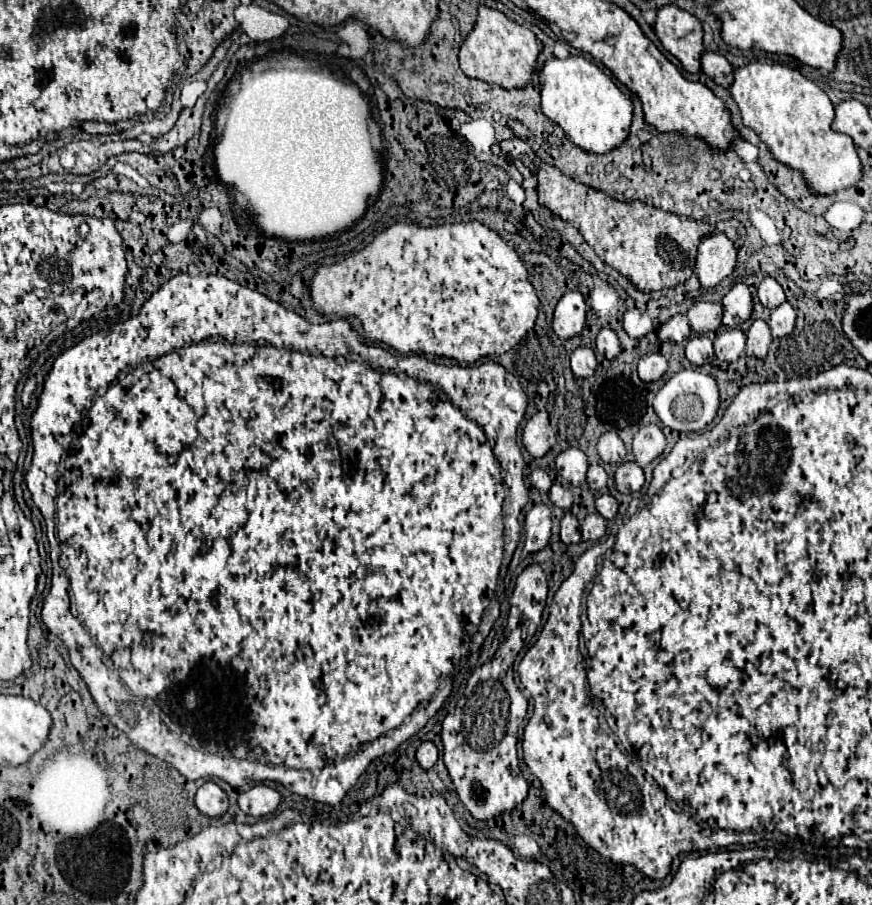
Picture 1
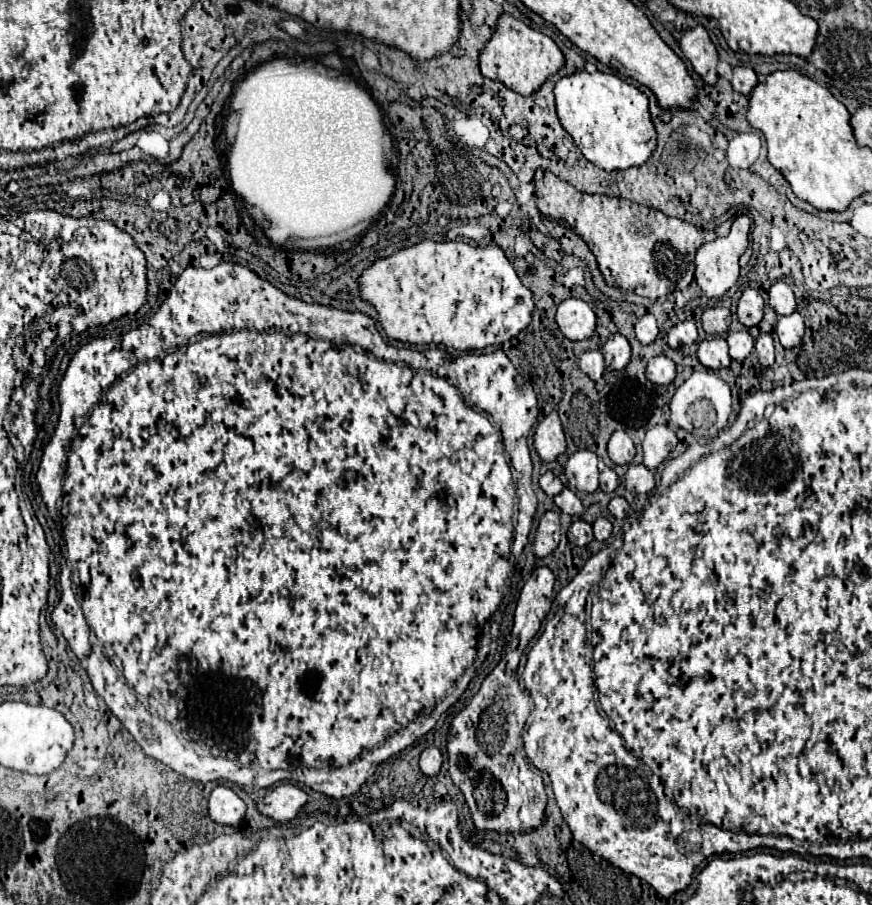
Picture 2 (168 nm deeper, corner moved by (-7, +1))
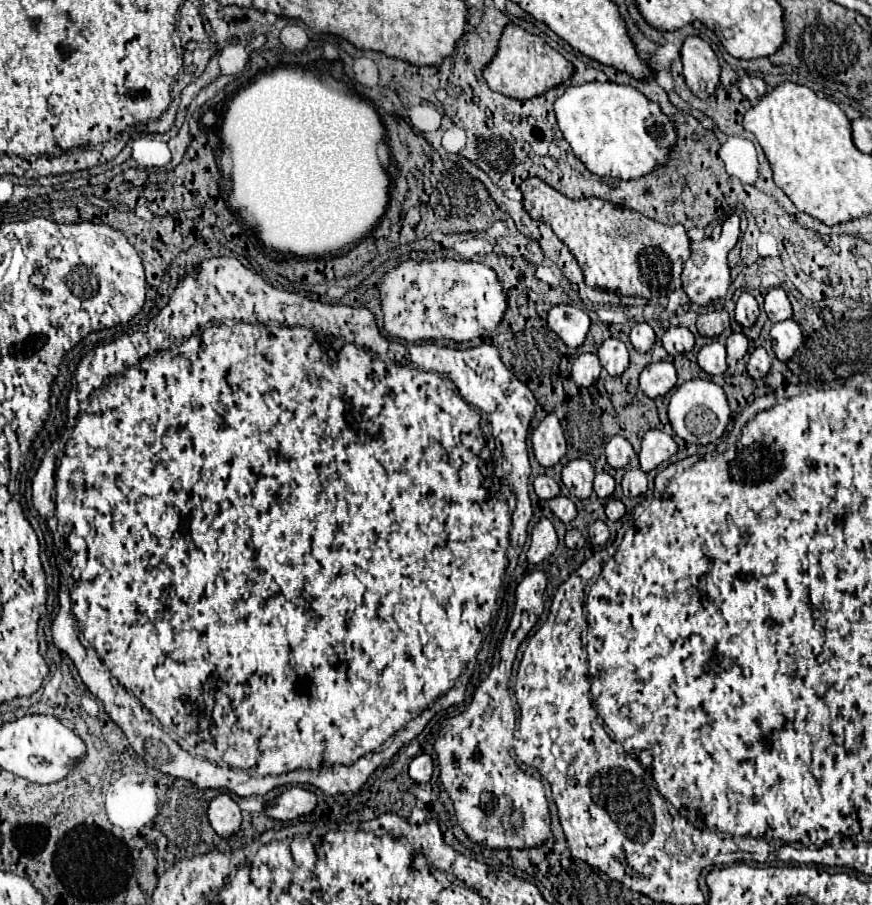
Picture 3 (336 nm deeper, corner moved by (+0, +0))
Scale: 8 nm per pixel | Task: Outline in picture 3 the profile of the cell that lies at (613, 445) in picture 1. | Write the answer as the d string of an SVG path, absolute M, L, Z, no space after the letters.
M613 436L607 446L605 446L605 456L609 466L613 468L625 468L629 464L629 460L633 458L633 448L629 444L627 438L623 436Z

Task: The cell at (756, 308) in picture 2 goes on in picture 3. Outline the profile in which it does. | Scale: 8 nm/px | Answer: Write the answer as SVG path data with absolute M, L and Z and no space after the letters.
M743 292L737 300L737 308L735 308L735 320L741 324L741 326L753 326L759 318L759 306L757 306L757 300L749 294L749 292Z

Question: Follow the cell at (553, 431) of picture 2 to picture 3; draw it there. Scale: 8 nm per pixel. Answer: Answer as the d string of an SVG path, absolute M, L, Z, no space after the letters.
M547 414L541 420L541 424L531 434L531 444L537 462L545 468L555 466L565 456L567 444L565 444L563 428L555 414Z

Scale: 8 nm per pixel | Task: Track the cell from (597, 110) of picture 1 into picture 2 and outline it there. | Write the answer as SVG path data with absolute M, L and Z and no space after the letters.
M578 71L562 77L554 89L562 127L572 135L582 155L604 171L640 167L656 149L656 129L648 111L648 97L634 85L608 73Z

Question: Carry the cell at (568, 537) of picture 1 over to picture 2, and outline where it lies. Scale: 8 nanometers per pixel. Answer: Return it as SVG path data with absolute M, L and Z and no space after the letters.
M576 517L574 523L572 523L572 527L568 529L568 541L570 541L572 545L584 547L584 545L588 545L592 539L594 539L594 535L592 535L592 525L588 525L586 521L582 521L580 517Z

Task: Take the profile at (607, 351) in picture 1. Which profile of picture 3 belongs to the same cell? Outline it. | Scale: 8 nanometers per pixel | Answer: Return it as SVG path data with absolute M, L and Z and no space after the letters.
M607 338L601 348L599 348L599 360L601 366L611 374L611 376L619 376L625 372L625 368L629 366L629 354L627 354L627 346L617 340L617 338Z

